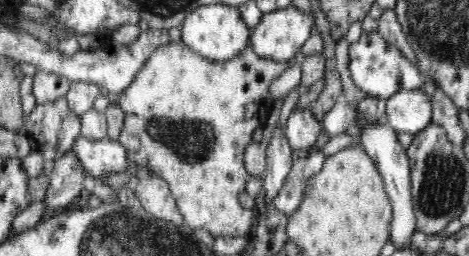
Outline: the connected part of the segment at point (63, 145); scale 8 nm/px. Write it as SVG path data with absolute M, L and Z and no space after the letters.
M66 98L39 103L25 117L22 132L27 136L33 152L39 152L45 159L56 160L72 149L75 139L80 135L80 117L69 108Z

